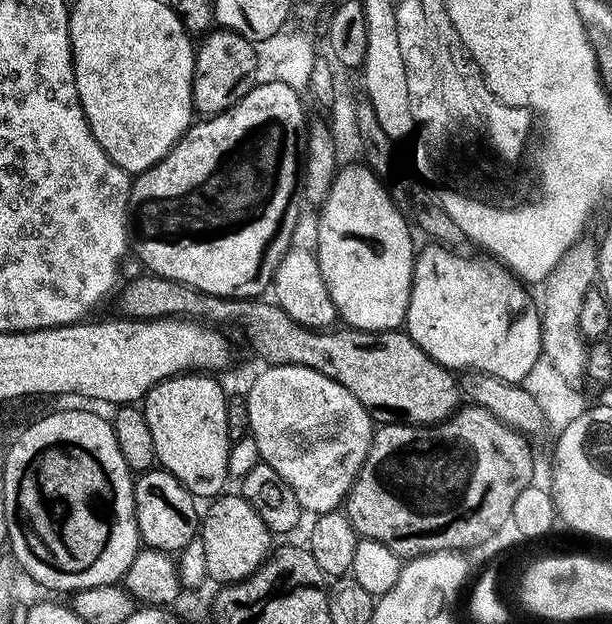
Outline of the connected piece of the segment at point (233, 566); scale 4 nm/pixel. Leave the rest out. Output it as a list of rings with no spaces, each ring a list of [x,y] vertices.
[[[224,492],[222,495],[214,498],[211,505],[201,517],[201,539],[205,543],[205,567],[207,568],[208,578],[213,582],[230,583],[232,581],[243,581],[250,574],[254,573],[264,561],[267,560],[272,552],[273,534],[267,528],[267,524],[257,515],[255,508],[247,502],[238,492]]]

